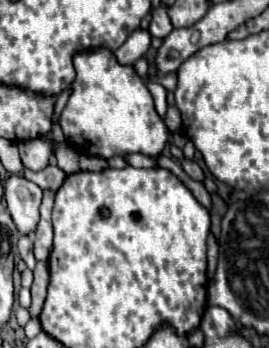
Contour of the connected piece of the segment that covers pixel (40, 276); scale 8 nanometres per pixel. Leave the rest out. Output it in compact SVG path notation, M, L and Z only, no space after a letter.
M38 263L34 269L34 283L32 283L32 305L30 305L30 315L32 319L38 319L42 313L42 305L46 301L46 289L48 289L48 267L46 263Z

